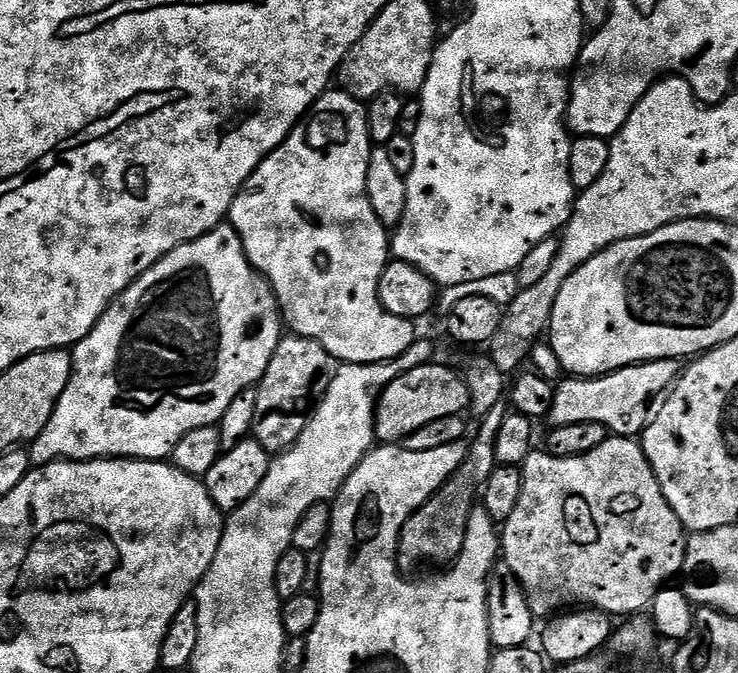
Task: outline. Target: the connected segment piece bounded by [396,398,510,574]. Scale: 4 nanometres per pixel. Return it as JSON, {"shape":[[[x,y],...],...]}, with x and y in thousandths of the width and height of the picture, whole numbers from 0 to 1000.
{"shape":[[[679,593],[664,608],[649,630],[652,630],[645,651],[640,660],[636,658],[630,670],[629,684],[621,698],[611,710],[569,753],[561,765],[551,771],[542,789],[541,805],[537,808],[537,840],[546,851],[553,850],[572,838],[602,838],[604,841],[617,837],[630,811],[631,788],[634,786],[637,764],[645,758],[645,750],[650,737],[650,730],[656,718],[663,713],[664,704],[673,695],[672,666],[673,648],[680,636],[680,627],[691,615],[691,600],[687,593]]]}

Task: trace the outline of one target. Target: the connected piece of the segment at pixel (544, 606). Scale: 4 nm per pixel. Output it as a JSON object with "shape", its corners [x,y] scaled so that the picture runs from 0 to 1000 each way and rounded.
{"shape":[[[825,646],[810,669],[799,669],[799,675],[789,675],[778,681],[756,681],[747,678],[741,669],[722,669],[707,691],[707,740],[702,740],[702,752],[696,752],[696,764],[680,779],[680,832],[696,847],[705,868],[715,884],[715,899],[721,914],[728,918],[743,918],[760,906],[776,900],[795,900],[822,909],[831,918],[850,918],[867,912],[882,899],[894,875],[907,866],[909,856],[920,857],[927,847],[927,831],[932,822],[932,796],[927,777],[913,764],[913,758],[902,746],[894,719],[889,715],[886,698],[875,681],[871,664],[860,652],[848,648]]]}

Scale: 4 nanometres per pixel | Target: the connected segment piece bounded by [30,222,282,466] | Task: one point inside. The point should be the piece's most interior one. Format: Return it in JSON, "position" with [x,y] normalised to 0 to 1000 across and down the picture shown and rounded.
{"position":[228,529]}

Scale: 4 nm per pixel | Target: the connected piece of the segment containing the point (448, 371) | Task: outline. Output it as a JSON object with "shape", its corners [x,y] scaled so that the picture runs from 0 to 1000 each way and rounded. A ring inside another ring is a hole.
{"shape":[[[581,538],[545,554],[520,577],[509,600],[509,652],[522,660],[545,657],[561,639],[572,639],[593,621],[610,621],[636,611],[634,574],[630,560],[602,541]]]}

